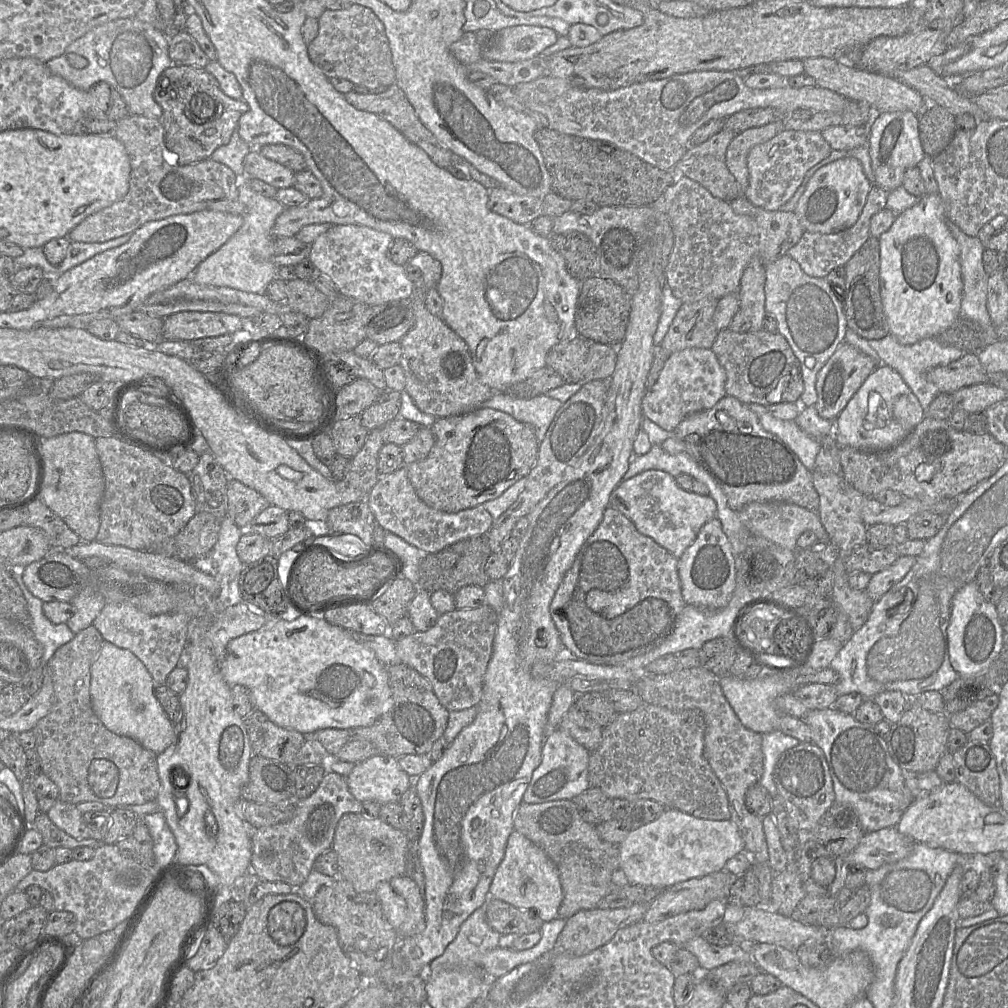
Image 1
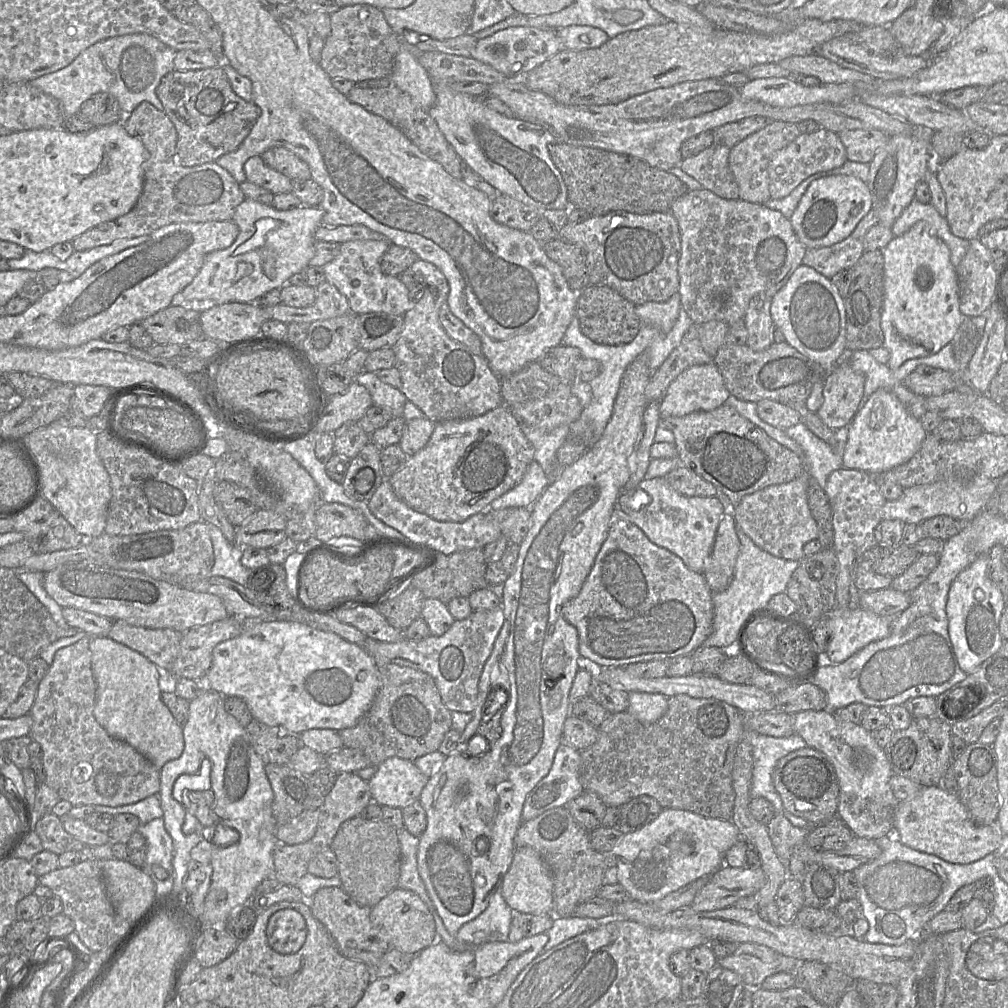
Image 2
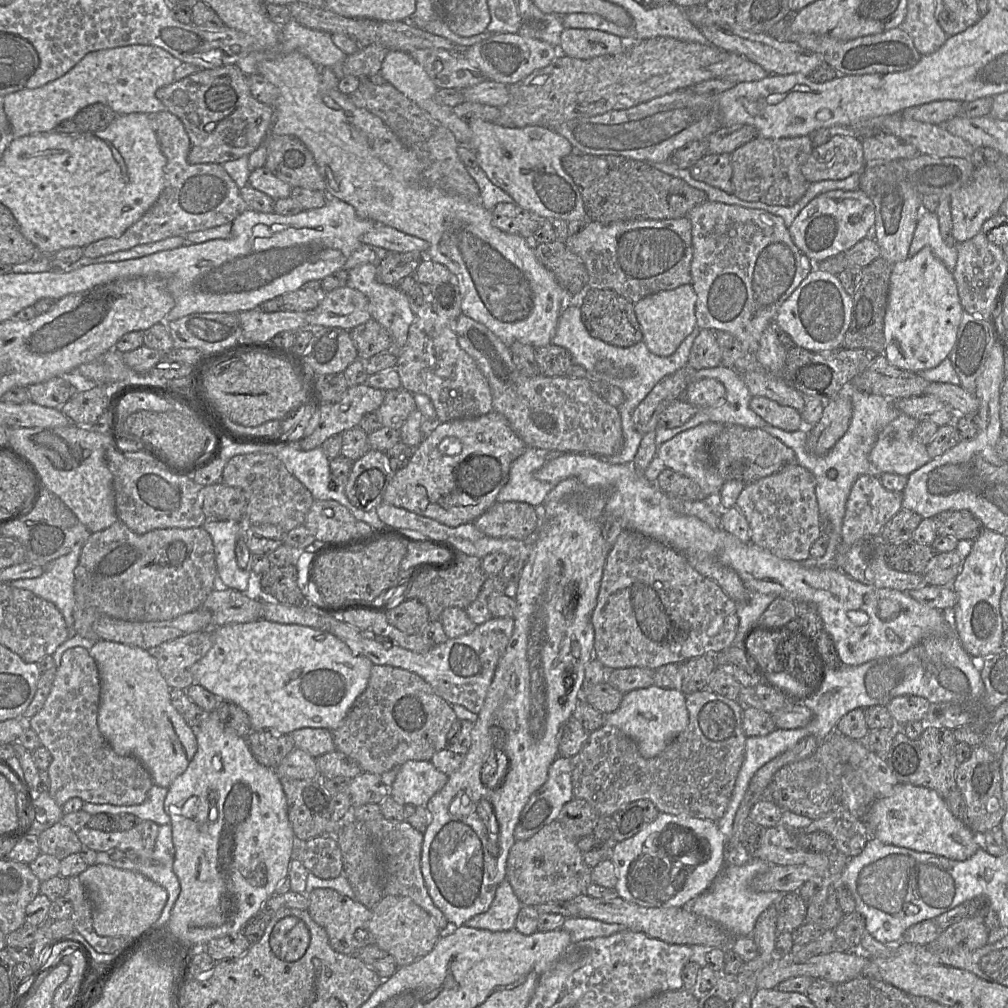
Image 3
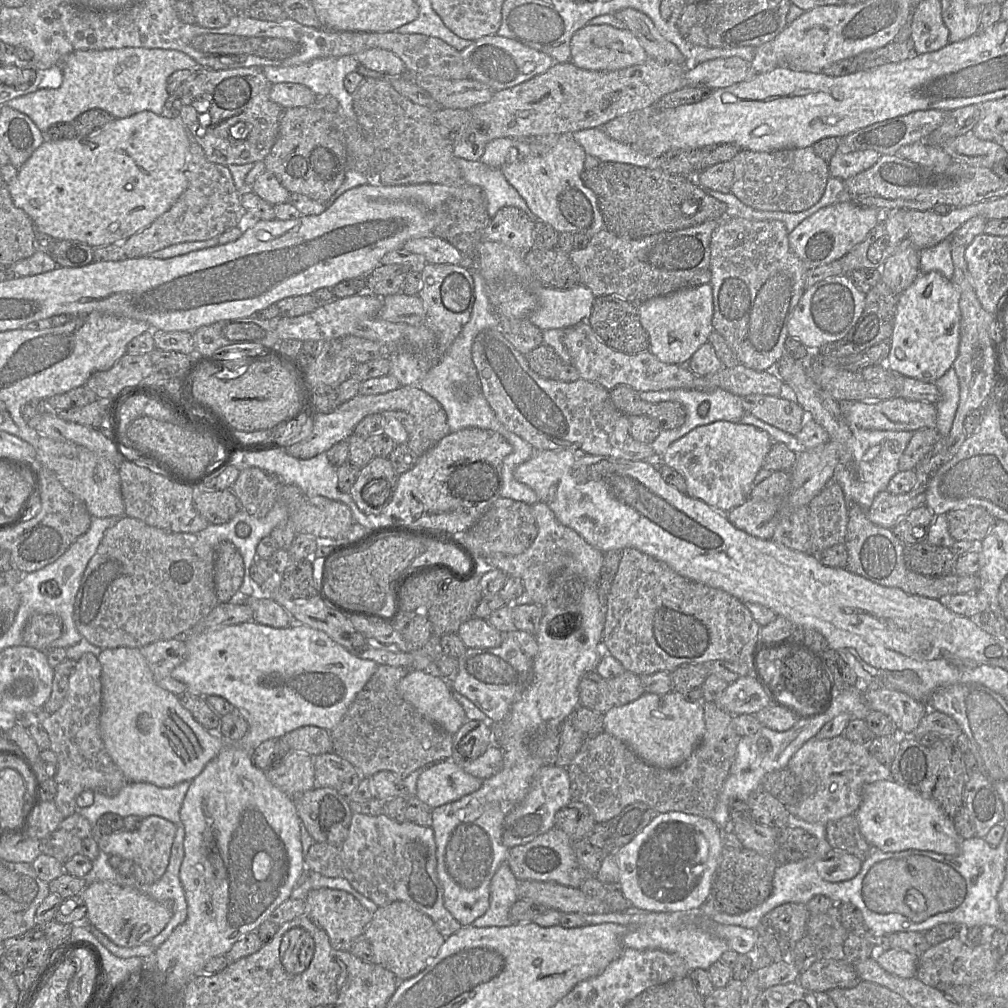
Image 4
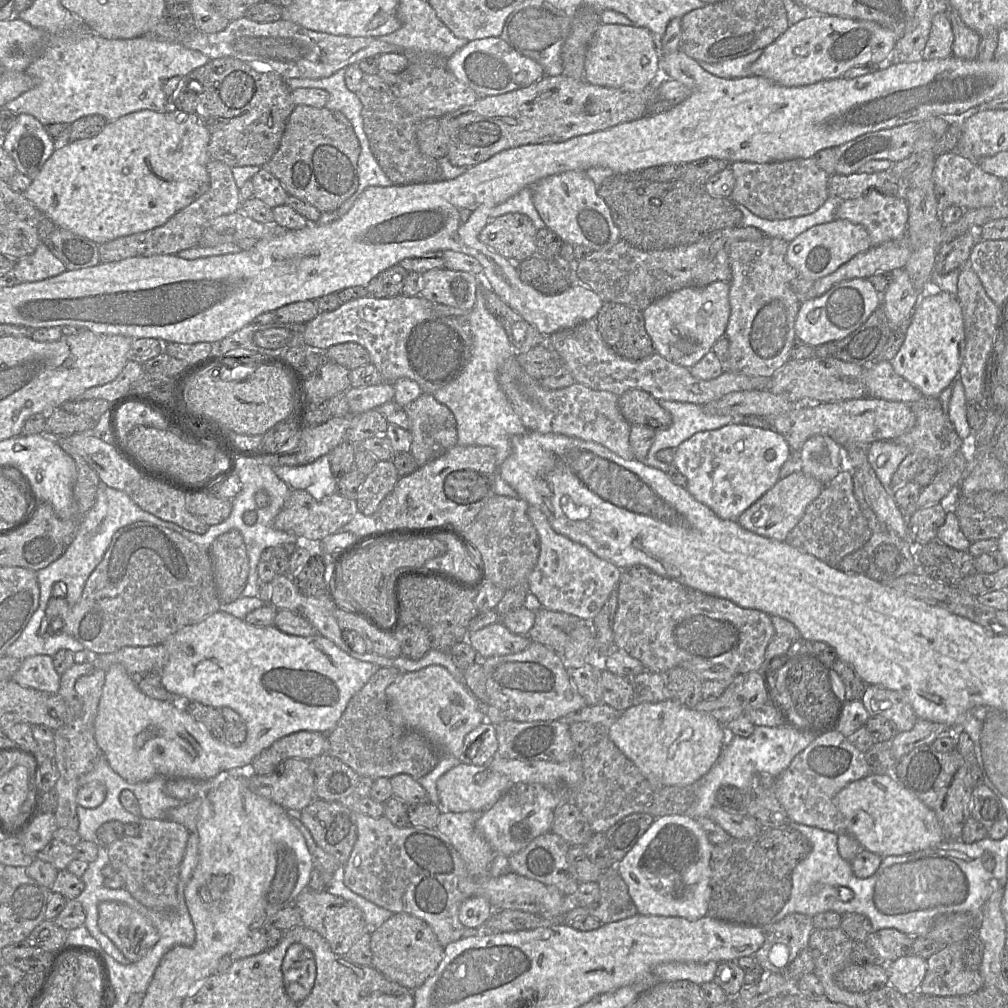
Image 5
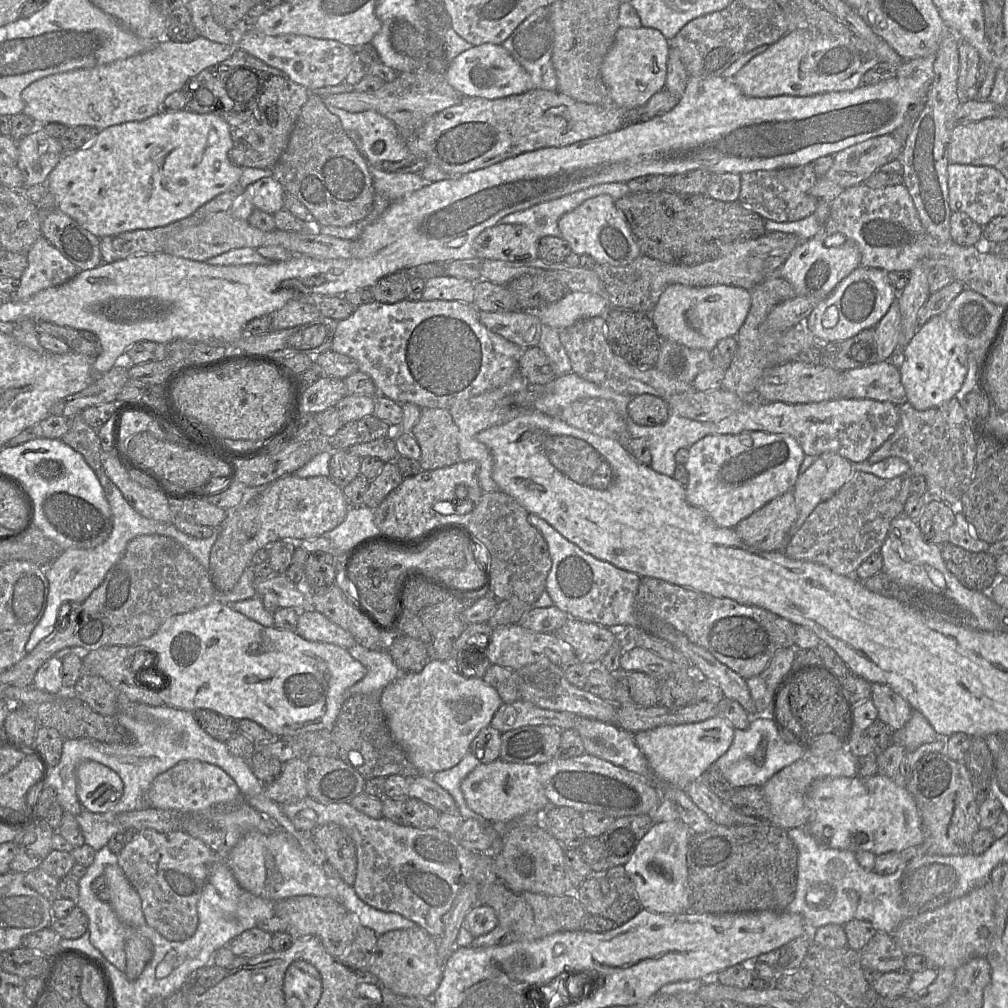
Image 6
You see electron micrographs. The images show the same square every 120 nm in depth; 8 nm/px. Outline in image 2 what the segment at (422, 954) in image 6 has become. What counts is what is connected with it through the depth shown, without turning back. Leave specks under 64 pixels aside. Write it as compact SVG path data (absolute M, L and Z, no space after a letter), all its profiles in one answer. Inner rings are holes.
M396 887L371 909L371 920L386 935L390 946L414 956L437 940L436 923L427 905L413 891Z

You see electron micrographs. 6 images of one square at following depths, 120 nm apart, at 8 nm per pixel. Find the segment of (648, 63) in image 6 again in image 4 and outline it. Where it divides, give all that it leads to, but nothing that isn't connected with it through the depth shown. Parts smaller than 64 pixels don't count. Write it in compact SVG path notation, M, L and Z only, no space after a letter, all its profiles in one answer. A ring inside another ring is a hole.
M586 25L572 36L571 62L578 68L589 71L615 71L644 63L648 54L638 39L627 29L610 25Z

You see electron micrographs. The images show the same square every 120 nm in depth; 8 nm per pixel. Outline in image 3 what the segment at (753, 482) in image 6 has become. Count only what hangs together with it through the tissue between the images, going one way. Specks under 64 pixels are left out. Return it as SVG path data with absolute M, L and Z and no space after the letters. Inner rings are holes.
M717 422L702 423L692 429L677 434L657 447L656 456L661 459L666 468L690 478L710 497L720 492L725 481L719 475L711 455L711 443L721 434L725 424Z

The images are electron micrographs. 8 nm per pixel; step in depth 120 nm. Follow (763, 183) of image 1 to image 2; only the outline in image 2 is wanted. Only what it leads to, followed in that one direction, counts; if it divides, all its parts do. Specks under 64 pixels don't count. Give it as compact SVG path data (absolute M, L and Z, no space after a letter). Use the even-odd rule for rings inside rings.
M820 128L814 133L801 133L785 148L779 150L770 162L769 191L771 199L778 200L788 196L809 176L838 168L847 160L845 146L837 133L825 128Z

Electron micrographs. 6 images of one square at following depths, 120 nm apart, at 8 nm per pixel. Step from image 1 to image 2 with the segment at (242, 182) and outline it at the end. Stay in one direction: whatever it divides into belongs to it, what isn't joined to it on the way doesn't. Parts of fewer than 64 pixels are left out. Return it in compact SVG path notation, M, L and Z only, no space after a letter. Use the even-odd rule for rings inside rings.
M246 198L235 210L233 221L239 227L235 241L226 249L209 253L196 277L182 290L173 304L187 306L211 306L226 303L256 303L273 289L281 289L289 278L304 271L315 254L316 230L322 226L324 212L319 206L300 206L291 210L278 210Z

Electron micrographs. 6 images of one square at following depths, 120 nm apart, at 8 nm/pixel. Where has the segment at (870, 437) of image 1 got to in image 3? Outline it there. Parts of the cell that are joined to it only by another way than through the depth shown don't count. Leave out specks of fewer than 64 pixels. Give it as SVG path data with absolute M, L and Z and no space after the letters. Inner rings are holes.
M905 431L879 437L869 454L870 462L880 474L909 476L930 459L927 445Z

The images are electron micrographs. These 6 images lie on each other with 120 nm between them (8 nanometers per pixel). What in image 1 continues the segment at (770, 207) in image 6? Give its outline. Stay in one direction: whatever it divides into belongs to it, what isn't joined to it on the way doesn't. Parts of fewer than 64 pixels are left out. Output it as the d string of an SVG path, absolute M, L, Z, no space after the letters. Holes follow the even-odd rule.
M775 121L763 126L747 129L733 137L725 155L727 169L736 179L741 196L749 184L747 158L750 150L761 143L767 142L784 131L783 121Z

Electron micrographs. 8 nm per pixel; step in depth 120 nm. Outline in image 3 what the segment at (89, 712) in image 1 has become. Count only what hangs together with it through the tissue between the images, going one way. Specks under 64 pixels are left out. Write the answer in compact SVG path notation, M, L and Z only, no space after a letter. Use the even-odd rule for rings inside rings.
M74 647L66 650L62 655L59 666L56 668L56 674L50 693L42 709L37 714L35 714L28 721L26 725L26 727L30 727L32 730L35 731L35 733L39 737L41 745L44 746L52 756L52 761L46 771L50 779L50 787L48 793L50 797L60 807L62 807L71 798L80 798L84 803L111 804L115 806L139 805L145 801L148 791L154 784L148 770L137 759L130 756L120 756L116 754L110 747L110 745L107 743L107 741L104 739L104 737L102 736L102 734L98 729L97 724L99 703L100 703L100 677L94 659L90 656L89 651L83 647Z

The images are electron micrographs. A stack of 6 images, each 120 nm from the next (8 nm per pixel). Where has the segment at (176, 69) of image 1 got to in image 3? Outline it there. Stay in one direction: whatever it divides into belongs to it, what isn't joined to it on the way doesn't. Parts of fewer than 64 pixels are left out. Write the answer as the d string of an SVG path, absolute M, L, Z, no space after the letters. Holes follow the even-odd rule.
M236 65L200 70L159 88L156 97L184 125L190 139L190 164L223 164L249 156L269 135L274 116L273 107L252 96L247 75Z

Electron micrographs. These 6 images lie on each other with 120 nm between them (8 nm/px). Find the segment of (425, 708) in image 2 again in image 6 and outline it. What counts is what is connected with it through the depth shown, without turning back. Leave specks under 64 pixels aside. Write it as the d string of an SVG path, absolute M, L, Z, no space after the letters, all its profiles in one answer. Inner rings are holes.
M380 693L357 694L347 698L331 728L331 737L339 749L339 758L356 769L366 780L392 775L407 778L421 775L390 733L381 707Z

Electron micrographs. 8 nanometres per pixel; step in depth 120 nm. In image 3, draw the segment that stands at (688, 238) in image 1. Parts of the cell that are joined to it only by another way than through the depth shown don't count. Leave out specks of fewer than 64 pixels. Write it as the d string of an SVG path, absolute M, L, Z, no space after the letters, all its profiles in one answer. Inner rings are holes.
M707 200L693 208L688 213L687 218L691 223L692 231L693 258L691 261L691 284L697 295L695 305L697 326L700 329L720 330L732 334L747 348L749 354L753 355L759 348L763 332L769 325L774 323L782 303L813 270L815 262L796 246L789 232L789 227L785 225L783 218L768 211Z

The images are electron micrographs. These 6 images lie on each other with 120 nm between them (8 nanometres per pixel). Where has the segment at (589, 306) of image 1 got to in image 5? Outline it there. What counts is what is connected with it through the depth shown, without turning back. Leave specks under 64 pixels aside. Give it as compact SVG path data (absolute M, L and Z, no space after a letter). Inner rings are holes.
M604 302L595 319L602 341L618 356L640 361L655 353L642 311L620 303Z

